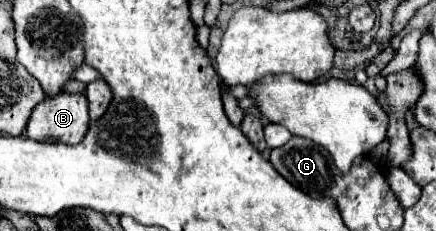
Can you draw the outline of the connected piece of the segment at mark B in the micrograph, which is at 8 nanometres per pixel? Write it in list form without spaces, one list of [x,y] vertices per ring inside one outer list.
[[[58,94],[52,100],[42,100],[26,124],[26,136],[32,140],[54,140],[62,144],[78,144],[88,130],[88,100],[84,94]]]

